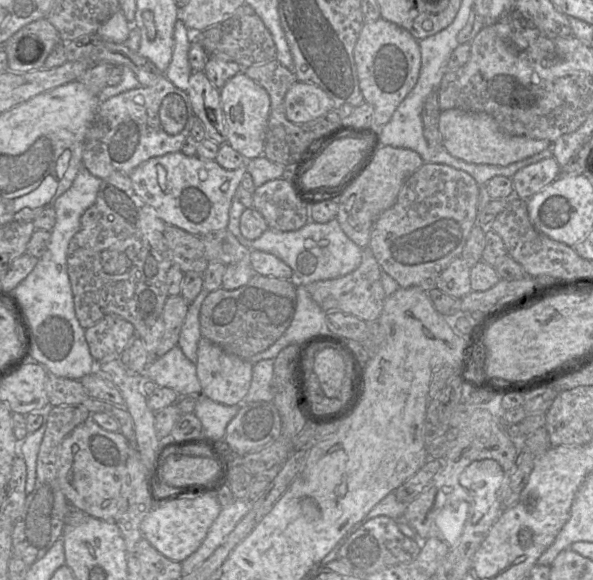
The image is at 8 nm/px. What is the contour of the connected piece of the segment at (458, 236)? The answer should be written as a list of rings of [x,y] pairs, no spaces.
[[[424,163],[405,181],[394,205],[385,210],[377,218],[371,230],[368,246],[371,248],[382,271],[391,276],[399,284],[400,288],[417,287],[425,292],[429,292],[435,288],[439,275],[449,266],[449,264],[454,259],[461,257],[461,253],[471,232],[471,229],[476,225],[477,198],[479,194],[479,188],[480,186],[476,183],[476,181],[464,171],[457,170],[446,164]]]

